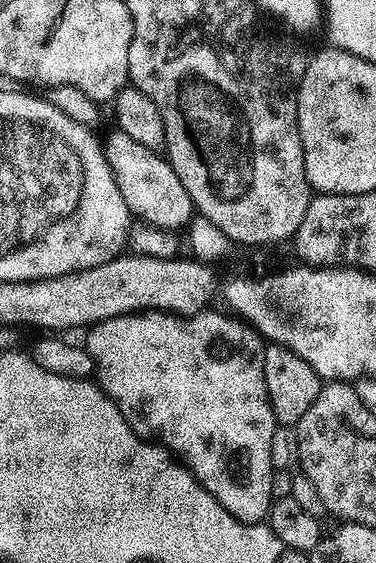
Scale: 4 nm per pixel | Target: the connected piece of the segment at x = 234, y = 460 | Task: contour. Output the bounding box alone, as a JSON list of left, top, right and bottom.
[86,311,278,525]

